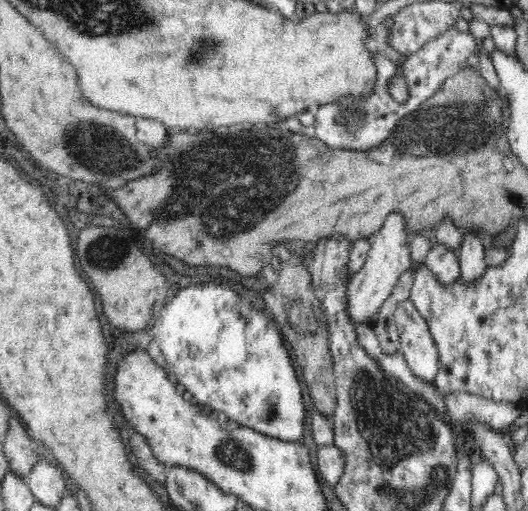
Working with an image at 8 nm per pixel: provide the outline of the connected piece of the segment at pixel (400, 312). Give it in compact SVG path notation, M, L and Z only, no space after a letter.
M409 298L397 304L393 317L399 334L399 349L410 371L420 379L434 381L441 370L439 352L424 317Z

